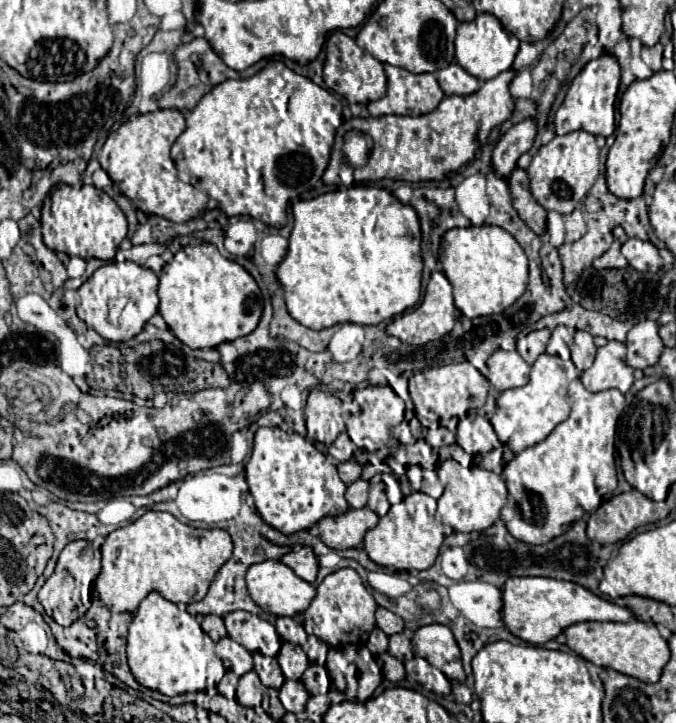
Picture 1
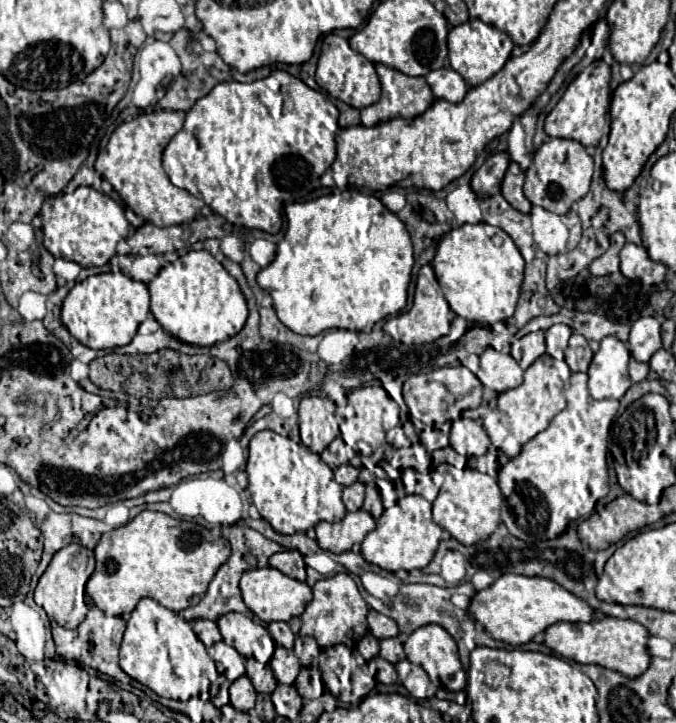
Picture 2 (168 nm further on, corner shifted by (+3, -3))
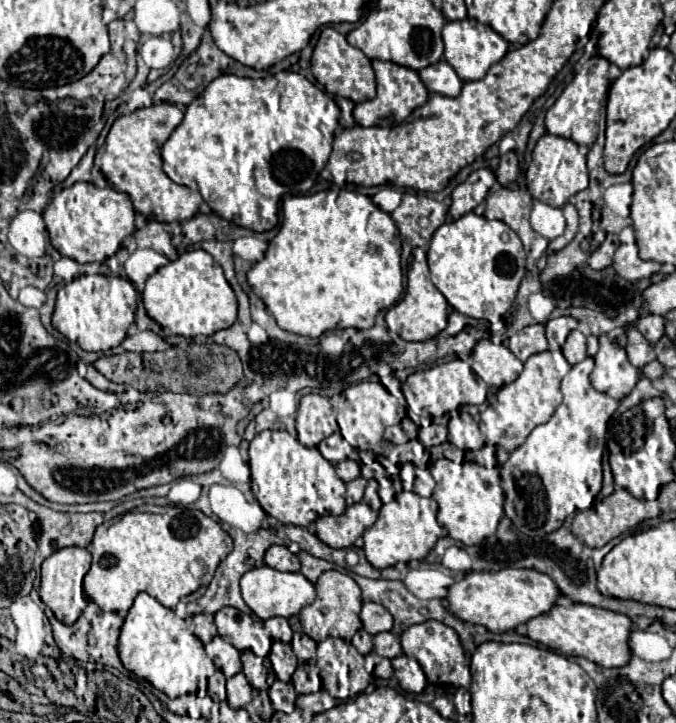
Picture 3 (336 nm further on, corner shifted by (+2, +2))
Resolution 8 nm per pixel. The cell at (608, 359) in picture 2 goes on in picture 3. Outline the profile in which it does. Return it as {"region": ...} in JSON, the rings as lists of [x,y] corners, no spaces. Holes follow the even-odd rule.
{"region":[[[610,334],[600,336],[600,350],[594,356],[594,372],[590,376],[592,386],[616,400],[622,400],[638,382],[638,370],[628,362],[626,350],[618,346]]]}

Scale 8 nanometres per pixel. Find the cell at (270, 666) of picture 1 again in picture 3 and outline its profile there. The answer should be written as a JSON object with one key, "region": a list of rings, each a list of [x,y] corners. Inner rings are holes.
{"region":[[[242,652],[242,666],[244,666],[246,678],[256,690],[266,690],[276,680],[270,660],[254,656],[254,652]]]}

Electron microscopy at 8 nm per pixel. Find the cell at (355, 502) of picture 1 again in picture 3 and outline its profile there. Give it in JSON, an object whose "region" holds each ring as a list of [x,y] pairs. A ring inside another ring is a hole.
{"region":[[[358,476],[356,480],[350,480],[346,482],[346,502],[348,506],[350,504],[356,504],[356,502],[362,502],[362,496],[364,496],[364,488],[366,488],[366,480],[362,476]]]}

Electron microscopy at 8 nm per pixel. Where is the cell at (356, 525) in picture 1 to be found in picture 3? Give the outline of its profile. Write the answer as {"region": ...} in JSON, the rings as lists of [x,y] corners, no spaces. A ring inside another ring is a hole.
{"region":[[[358,502],[348,506],[342,516],[318,518],[316,536],[330,548],[350,548],[374,522],[376,512],[366,502]]]}

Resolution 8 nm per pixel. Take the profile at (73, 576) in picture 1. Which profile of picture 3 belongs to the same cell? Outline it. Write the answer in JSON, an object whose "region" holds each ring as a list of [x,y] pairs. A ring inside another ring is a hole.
{"region":[[[80,546],[62,548],[62,550],[54,552],[54,556],[48,556],[42,564],[38,594],[40,594],[42,602],[54,612],[54,616],[64,624],[74,624],[80,618],[82,610],[86,608],[82,580],[84,580],[86,572],[90,570],[90,564],[92,564],[90,552],[86,548],[80,548]]]}

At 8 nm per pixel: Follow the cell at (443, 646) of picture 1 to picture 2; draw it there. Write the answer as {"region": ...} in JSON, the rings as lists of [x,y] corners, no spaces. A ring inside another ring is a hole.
{"region":[[[423,625],[417,631],[413,631],[405,641],[405,655],[411,663],[425,669],[433,685],[449,691],[463,691],[467,687],[467,675],[457,653],[457,643],[441,625]]]}

